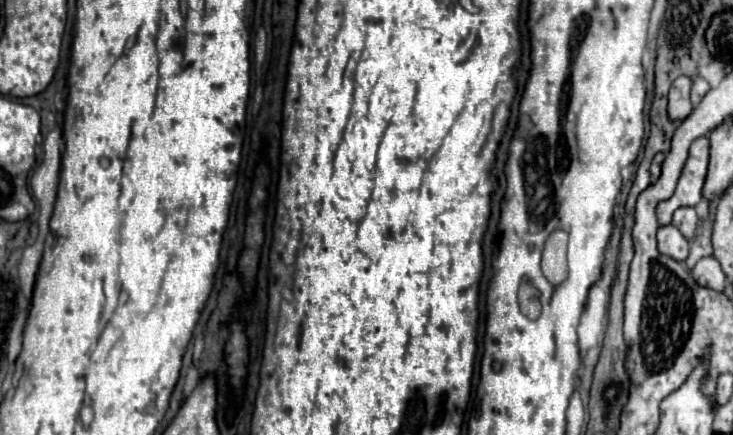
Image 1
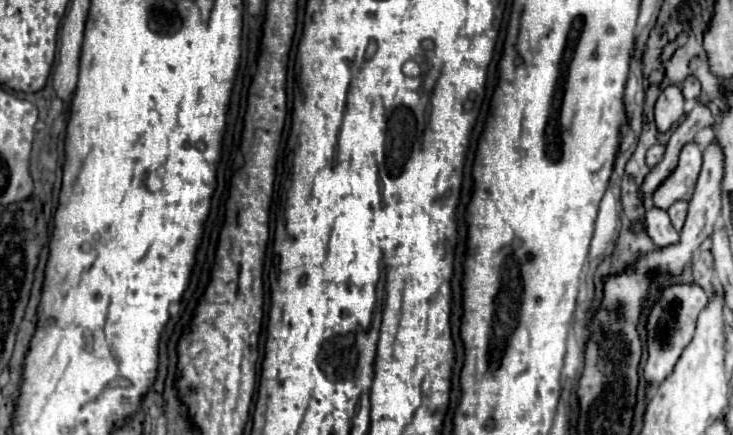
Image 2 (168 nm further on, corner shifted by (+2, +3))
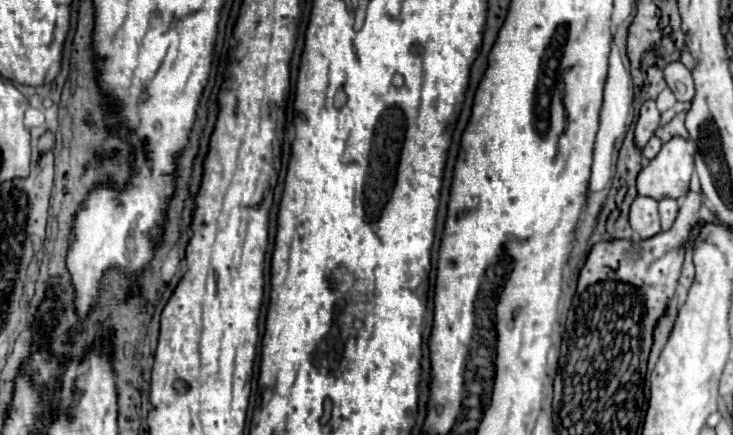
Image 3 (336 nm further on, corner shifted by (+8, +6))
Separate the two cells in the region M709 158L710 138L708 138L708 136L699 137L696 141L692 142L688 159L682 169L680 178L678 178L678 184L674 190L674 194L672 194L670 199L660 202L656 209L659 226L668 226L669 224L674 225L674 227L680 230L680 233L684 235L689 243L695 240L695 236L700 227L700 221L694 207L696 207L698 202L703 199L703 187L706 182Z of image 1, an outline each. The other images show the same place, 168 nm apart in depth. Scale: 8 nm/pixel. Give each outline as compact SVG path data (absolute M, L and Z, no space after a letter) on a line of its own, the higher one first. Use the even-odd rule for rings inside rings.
M702 136L692 142L688 159L682 169L674 194L670 199L660 202L656 209L659 226L668 226L674 212L680 207L696 207L703 199L710 158L710 138Z
M680 207L672 217L671 225L679 229L689 243L695 240L700 227L700 221L696 213L692 207Z

